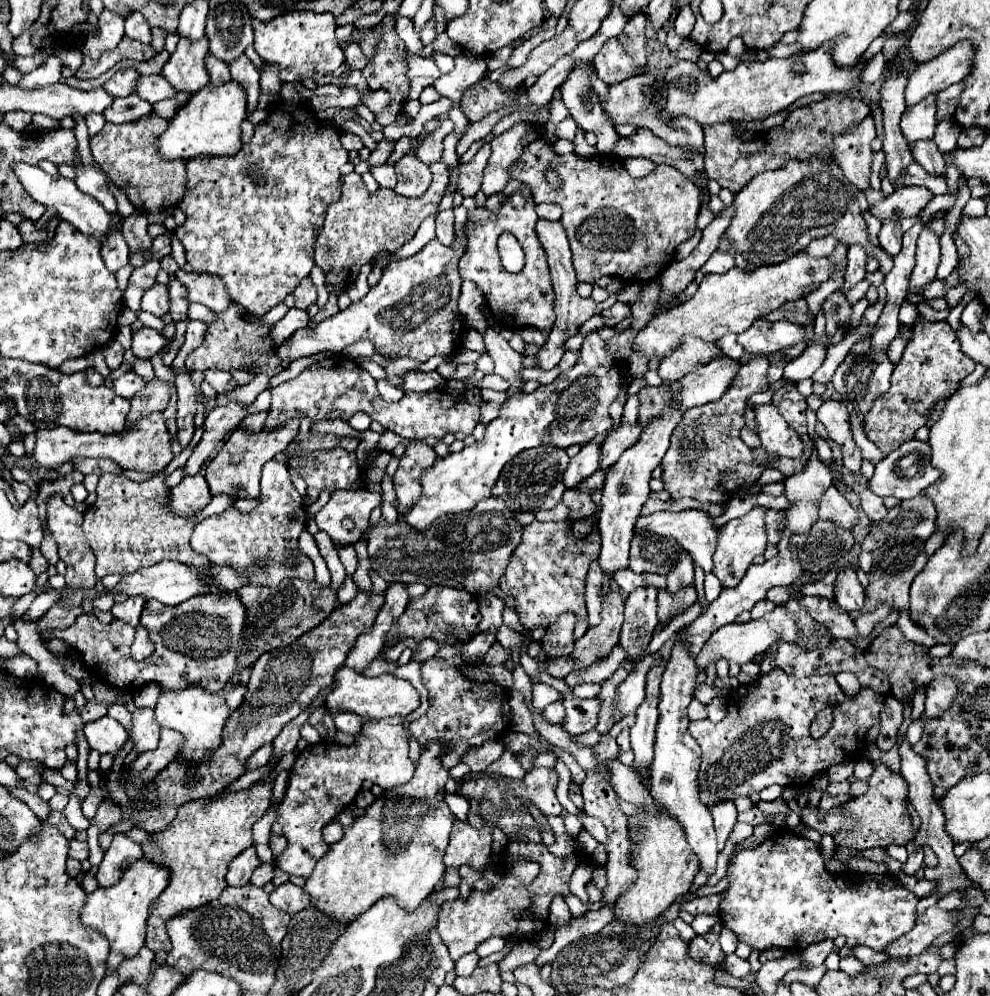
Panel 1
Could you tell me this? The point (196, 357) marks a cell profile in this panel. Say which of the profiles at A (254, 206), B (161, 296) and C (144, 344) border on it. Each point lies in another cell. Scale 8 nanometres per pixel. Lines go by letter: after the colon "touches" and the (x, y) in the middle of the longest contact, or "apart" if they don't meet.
A: touches (245, 309)
B: apart
C: apart

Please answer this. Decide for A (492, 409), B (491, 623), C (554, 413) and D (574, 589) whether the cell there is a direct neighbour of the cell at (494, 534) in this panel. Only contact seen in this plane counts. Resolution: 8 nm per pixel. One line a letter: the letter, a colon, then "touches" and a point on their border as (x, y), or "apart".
A: apart
B: touches (492, 593)
C: touches (441, 517)
D: touches (507, 562)

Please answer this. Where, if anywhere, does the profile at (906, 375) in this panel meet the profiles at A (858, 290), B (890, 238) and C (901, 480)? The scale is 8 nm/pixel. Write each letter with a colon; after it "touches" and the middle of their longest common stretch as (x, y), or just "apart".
A: apart
B: apart
C: touches (900, 446)

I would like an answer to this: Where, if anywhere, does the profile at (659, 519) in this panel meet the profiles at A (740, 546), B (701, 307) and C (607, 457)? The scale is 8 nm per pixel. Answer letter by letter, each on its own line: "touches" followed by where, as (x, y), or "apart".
A: touches (714, 550)
B: apart
C: apart

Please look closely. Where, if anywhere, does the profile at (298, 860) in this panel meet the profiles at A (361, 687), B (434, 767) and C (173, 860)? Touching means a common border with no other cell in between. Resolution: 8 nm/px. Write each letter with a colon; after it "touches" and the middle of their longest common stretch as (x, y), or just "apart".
A: touches (382, 719)
B: touches (403, 783)
C: touches (293, 762)

